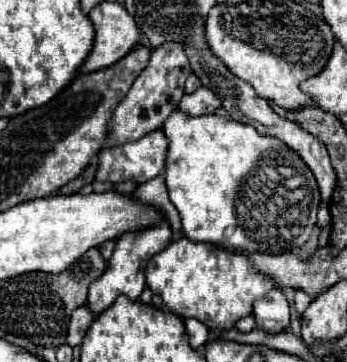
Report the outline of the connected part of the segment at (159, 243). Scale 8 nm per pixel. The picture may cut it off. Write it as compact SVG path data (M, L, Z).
M162 222L160 226L156 226L154 230L142 230L142 232L128 232L124 236L118 238L116 242L116 248L112 252L112 258L108 262L108 268L104 270L104 274L90 284L90 290L88 290L88 300L86 300L86 306L92 314L102 314L118 296L128 296L130 300L138 300L142 290L146 288L146 282L144 282L144 264L154 256L158 254L158 250L166 248L168 242L170 242L170 236L172 236L172 230L166 222Z

